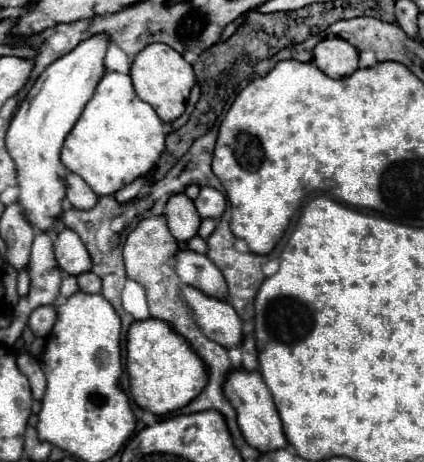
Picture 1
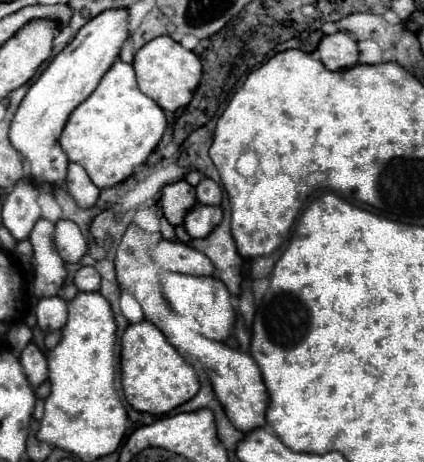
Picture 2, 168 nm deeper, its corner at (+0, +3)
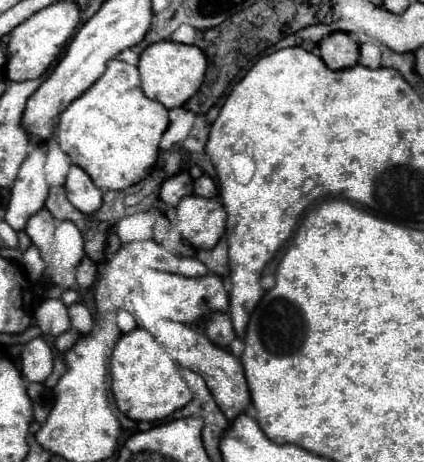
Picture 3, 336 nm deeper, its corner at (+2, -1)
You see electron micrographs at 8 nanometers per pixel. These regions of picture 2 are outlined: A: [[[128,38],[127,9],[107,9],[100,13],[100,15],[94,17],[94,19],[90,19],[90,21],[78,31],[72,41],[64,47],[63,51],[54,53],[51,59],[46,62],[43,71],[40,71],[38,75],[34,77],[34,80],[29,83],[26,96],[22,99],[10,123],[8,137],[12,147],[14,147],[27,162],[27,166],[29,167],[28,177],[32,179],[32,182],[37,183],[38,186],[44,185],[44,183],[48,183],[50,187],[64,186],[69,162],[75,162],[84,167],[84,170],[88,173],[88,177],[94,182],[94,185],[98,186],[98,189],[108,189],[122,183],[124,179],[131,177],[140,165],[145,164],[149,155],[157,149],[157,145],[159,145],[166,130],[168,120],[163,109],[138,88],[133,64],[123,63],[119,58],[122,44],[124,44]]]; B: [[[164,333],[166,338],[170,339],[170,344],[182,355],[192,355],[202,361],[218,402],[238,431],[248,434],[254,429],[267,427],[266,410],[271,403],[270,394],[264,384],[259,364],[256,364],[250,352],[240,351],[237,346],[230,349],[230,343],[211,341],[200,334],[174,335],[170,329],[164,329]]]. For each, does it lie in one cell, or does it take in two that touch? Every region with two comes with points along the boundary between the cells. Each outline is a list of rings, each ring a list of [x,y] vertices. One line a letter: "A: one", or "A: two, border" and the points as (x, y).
A: two, border (118, 57), (101, 77), (93, 91), (69, 115), (59, 134), (59, 146), (69, 161)
B: one

